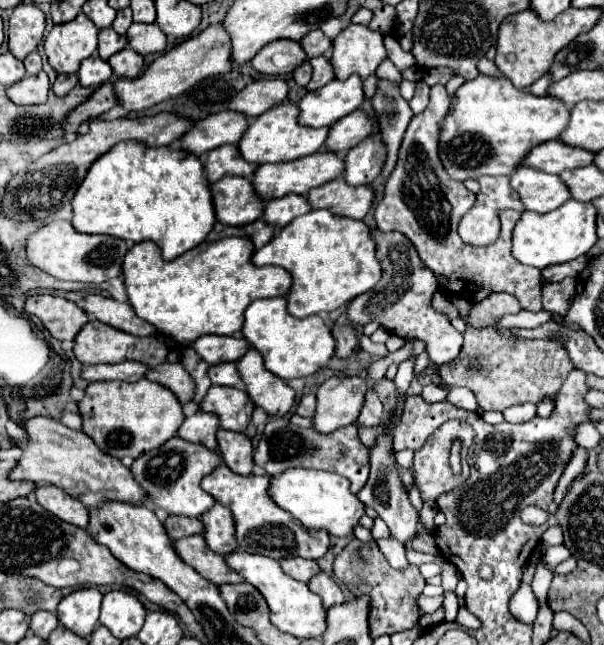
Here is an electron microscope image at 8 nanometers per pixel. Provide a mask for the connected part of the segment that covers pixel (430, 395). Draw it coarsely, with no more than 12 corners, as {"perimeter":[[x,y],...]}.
{"perimeter":[[428,384],[422,390],[422,398],[432,403],[448,396],[446,384]]}

